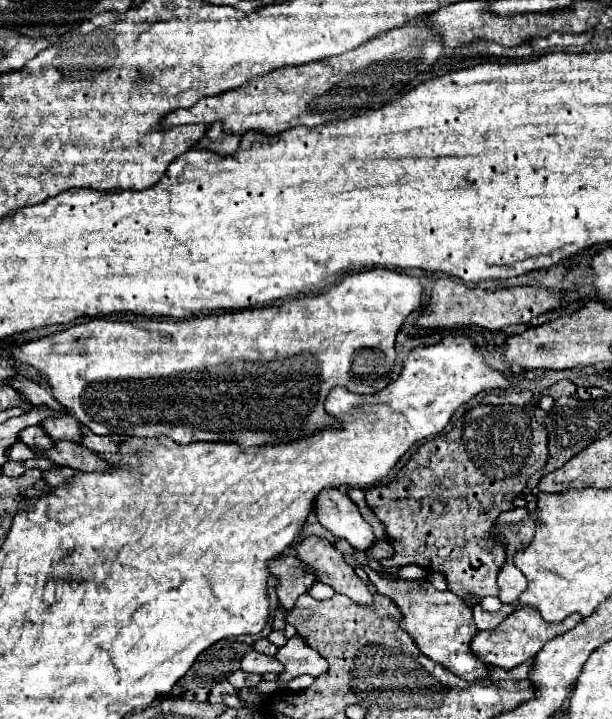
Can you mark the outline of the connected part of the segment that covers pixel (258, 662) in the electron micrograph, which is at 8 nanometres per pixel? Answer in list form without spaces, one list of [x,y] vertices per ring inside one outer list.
[[[248,652],[242,658],[242,670],[244,672],[252,672],[252,674],[266,674],[266,672],[276,672],[280,674],[284,670],[284,666],[274,658],[274,656],[266,656],[260,652]]]

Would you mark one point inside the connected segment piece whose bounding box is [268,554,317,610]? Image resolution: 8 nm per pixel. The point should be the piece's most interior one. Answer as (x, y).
(292, 582)

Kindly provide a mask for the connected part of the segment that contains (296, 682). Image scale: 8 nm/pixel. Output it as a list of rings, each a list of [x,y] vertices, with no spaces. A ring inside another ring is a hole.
[[[298,676],[298,678],[294,678],[294,680],[288,684],[288,690],[290,690],[290,692],[302,692],[302,690],[306,690],[308,686],[312,686],[312,682],[314,682],[314,676]]]

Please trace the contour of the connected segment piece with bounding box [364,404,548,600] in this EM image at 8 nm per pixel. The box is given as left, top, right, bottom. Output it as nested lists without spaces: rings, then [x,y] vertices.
[[[532,404],[476,406],[458,418],[448,432],[426,442],[390,484],[366,488],[366,502],[376,518],[386,526],[388,542],[394,548],[392,560],[382,564],[416,564],[430,572],[442,572],[446,576],[448,590],[462,600],[466,600],[466,594],[498,596],[496,578],[506,560],[506,550],[500,542],[496,542],[494,526],[502,512],[514,508],[512,500],[526,490],[528,478],[542,470],[548,460],[544,416],[546,412]]]

